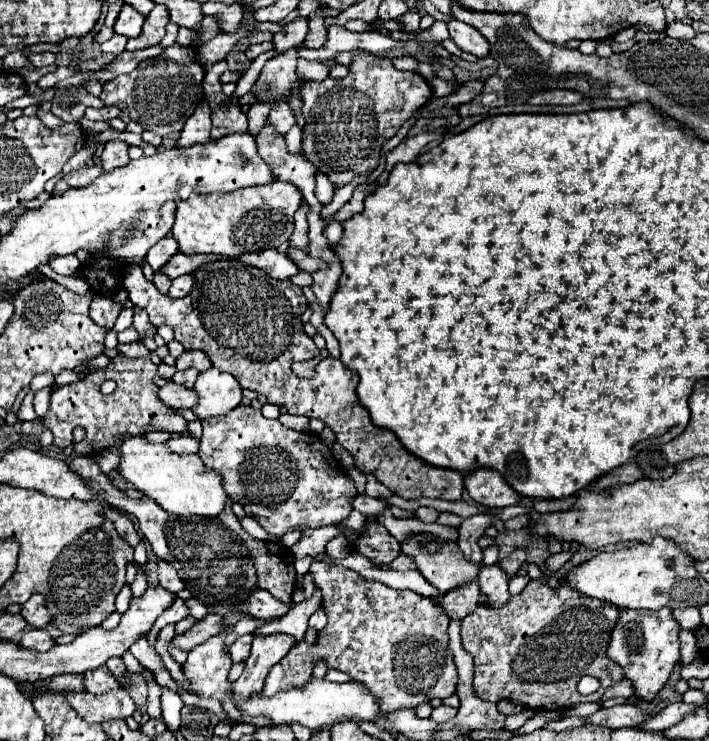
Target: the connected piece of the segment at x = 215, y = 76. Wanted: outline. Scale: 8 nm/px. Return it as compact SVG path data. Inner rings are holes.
M221 60L205 72L205 80L203 80L203 92L209 100L213 120L215 120L213 126L221 126L221 128L213 128L213 132L211 132L213 140L219 140L221 136L227 136L229 130L231 132L247 132L247 116L241 110L239 98L229 98L221 92L219 76L225 70L227 70L227 62Z

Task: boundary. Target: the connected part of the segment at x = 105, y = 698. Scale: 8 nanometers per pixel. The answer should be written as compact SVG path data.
M123 688L107 692L103 696L93 696L89 692L67 694L71 708L87 722L105 722L115 718L127 718L135 712L135 702Z

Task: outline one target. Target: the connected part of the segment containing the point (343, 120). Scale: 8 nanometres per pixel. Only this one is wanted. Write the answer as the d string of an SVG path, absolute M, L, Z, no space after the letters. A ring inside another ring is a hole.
M355 50L353 54L355 54L355 62L349 66L349 76L339 78L339 80L335 80L335 78L325 78L323 82L305 82L305 84L301 86L303 118L305 118L305 126L303 126L303 156L305 156L311 164L315 164L315 168L317 168L319 172L323 172L335 188L341 188L341 186L349 184L349 182L353 180L353 176L357 176L357 174L367 176L369 172L373 172L373 170L379 166L381 146L383 146L389 138L393 138L393 136L397 134L397 130L399 130L419 108L423 108L423 106L429 102L429 98L431 98L431 86L427 84L427 80L425 80L419 72L401 72L401 70L397 70L397 68L391 64L389 58L377 58L377 56L373 56L373 54L365 52L365 50Z

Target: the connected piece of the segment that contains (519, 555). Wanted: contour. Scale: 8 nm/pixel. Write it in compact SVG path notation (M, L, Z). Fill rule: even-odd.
M515 550L509 558L503 558L503 560L499 560L499 564L501 564L501 570L505 570L505 574L507 574L507 578L513 578L515 574L517 574L517 570L519 570L519 566L525 562L525 550Z

